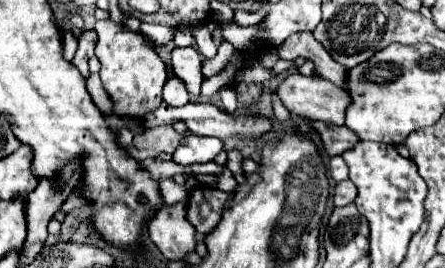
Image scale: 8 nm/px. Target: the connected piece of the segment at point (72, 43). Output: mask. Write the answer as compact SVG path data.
M59 23L58 27L62 32L63 45L65 45L65 49L63 49L63 57L65 57L67 61L71 61L73 55L75 55L75 51L78 49L78 38L74 36L63 23Z

